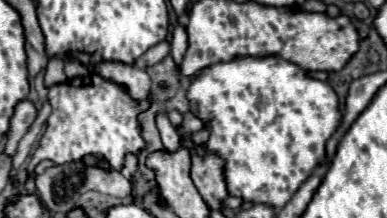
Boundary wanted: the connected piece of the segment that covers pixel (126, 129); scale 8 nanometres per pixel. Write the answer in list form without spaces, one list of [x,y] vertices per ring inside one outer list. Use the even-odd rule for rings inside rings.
[[[92,74],[52,86],[48,92],[48,100],[52,106],[52,114],[46,122],[46,132],[40,140],[40,146],[28,164],[30,170],[34,170],[40,160],[66,164],[78,162],[84,156],[92,154],[120,172],[124,168],[126,154],[138,156],[142,150],[148,148],[148,142],[142,138],[138,114],[150,108],[150,104],[154,102],[152,98],[134,100],[124,86]]]

